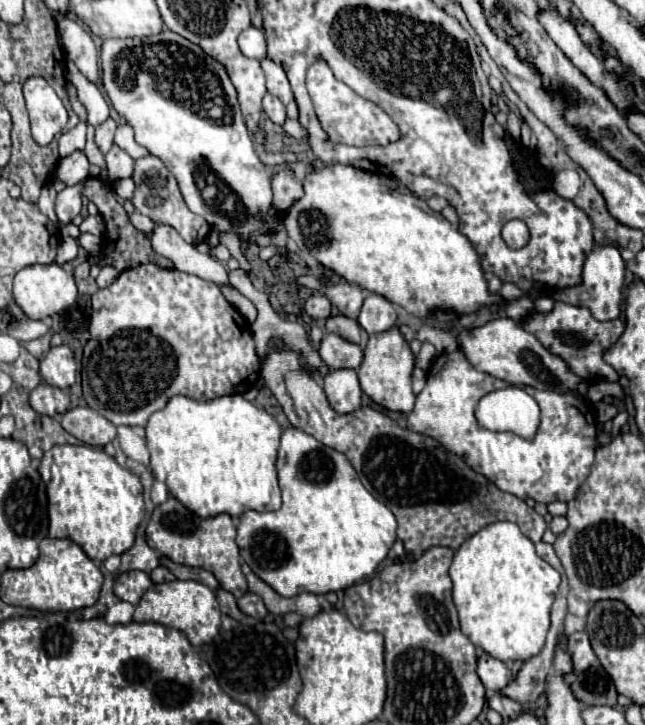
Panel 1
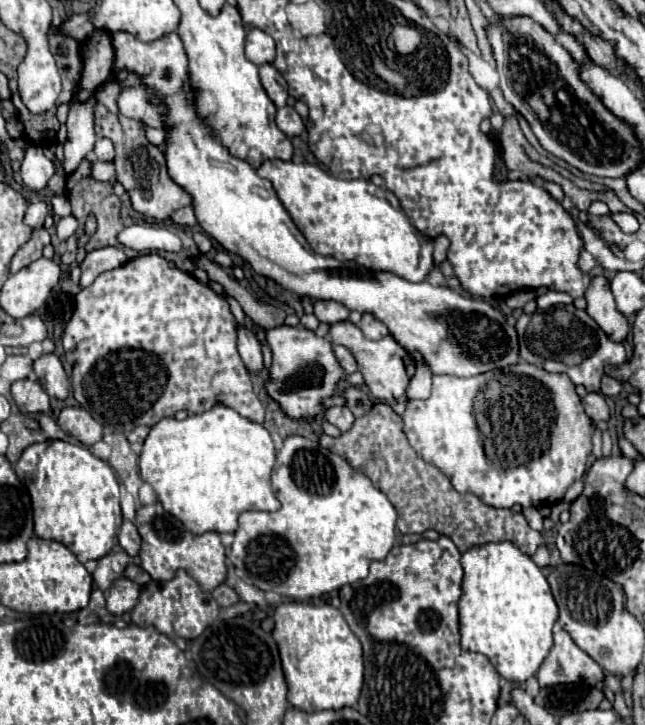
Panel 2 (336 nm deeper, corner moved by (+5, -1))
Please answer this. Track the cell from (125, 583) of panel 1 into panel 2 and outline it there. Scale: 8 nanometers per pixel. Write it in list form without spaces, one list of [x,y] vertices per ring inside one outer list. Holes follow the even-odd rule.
[[[121,576],[111,584],[107,592],[107,610],[115,616],[123,616],[125,612],[133,610],[137,598],[139,598],[139,584]]]

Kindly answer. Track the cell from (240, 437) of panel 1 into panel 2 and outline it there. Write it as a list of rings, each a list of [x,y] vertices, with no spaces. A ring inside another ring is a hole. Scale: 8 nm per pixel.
[[[217,404],[203,414],[191,414],[185,420],[163,418],[145,438],[143,452],[139,456],[141,480],[151,484],[157,492],[161,506],[171,512],[191,534],[203,532],[229,532],[237,530],[237,518],[245,510],[279,510],[279,500],[271,490],[271,468],[275,464],[275,446],[271,434],[247,418],[241,418],[235,410]]]

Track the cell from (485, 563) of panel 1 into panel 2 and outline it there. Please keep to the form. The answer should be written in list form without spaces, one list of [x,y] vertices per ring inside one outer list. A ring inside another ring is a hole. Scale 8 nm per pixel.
[[[497,542],[497,544],[481,544],[467,550],[461,556],[463,566],[463,596],[459,600],[459,630],[461,630],[461,648],[479,652],[489,658],[495,670],[511,680],[511,682],[525,682],[527,678],[535,676],[543,660],[547,658],[549,650],[553,648],[553,624],[559,618],[557,604],[553,600],[551,588],[545,580],[541,568],[523,554],[513,542]]]

